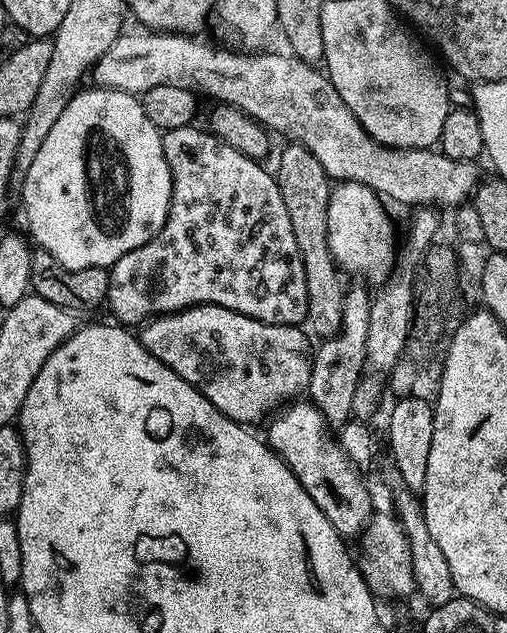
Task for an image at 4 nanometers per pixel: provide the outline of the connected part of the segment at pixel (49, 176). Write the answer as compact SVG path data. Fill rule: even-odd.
M81 89L73 94L66 104L62 116L58 116L54 128L50 128L50 136L46 136L42 148L38 148L38 156L34 156L34 164L30 164L30 168L22 176L24 214L28 217L28 230L32 233L32 236L30 235L31 241L39 249L50 252L50 256L54 256L54 260L58 260L58 264L62 264L68 270L81 270L95 266L111 268L119 258L126 256L126 252L139 246L145 246L163 228L164 222L168 218L168 205L172 202L172 177L170 176L170 168L166 164L166 156L162 152L162 134L146 116L143 101L137 95L122 90L91 89Z

